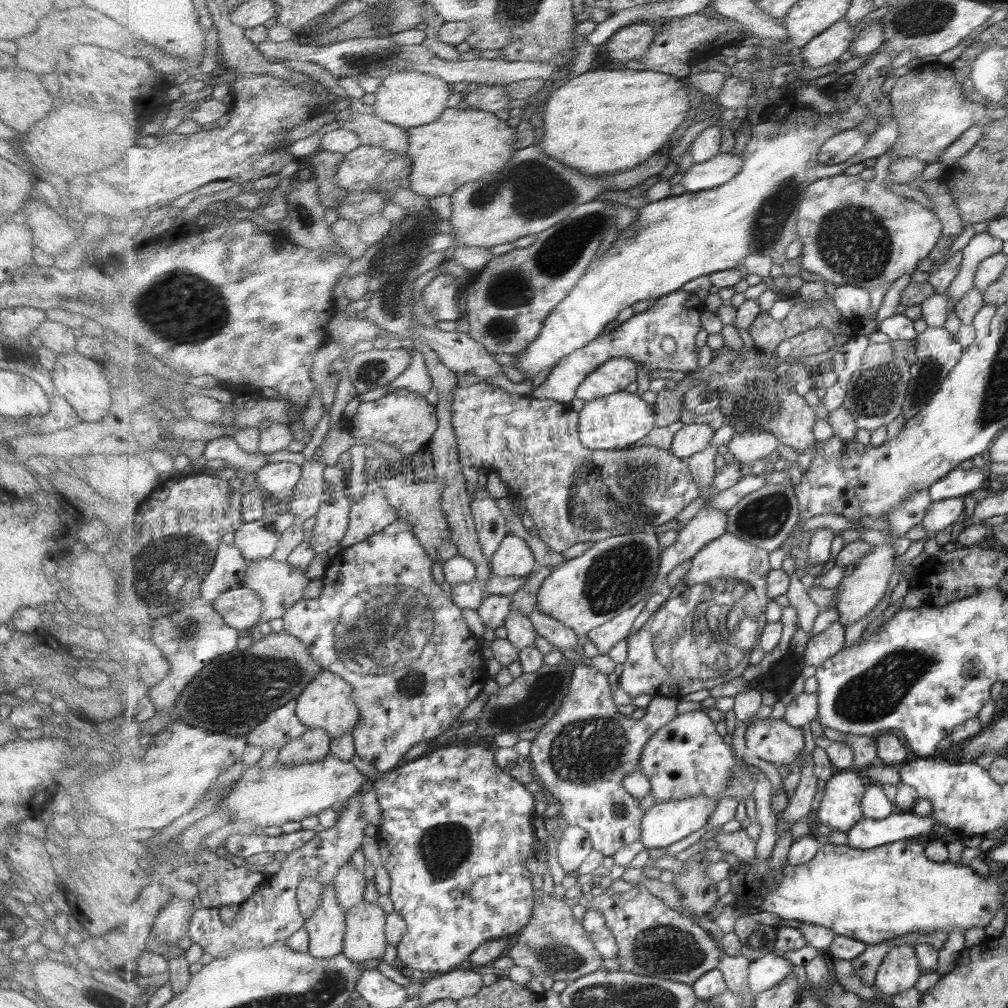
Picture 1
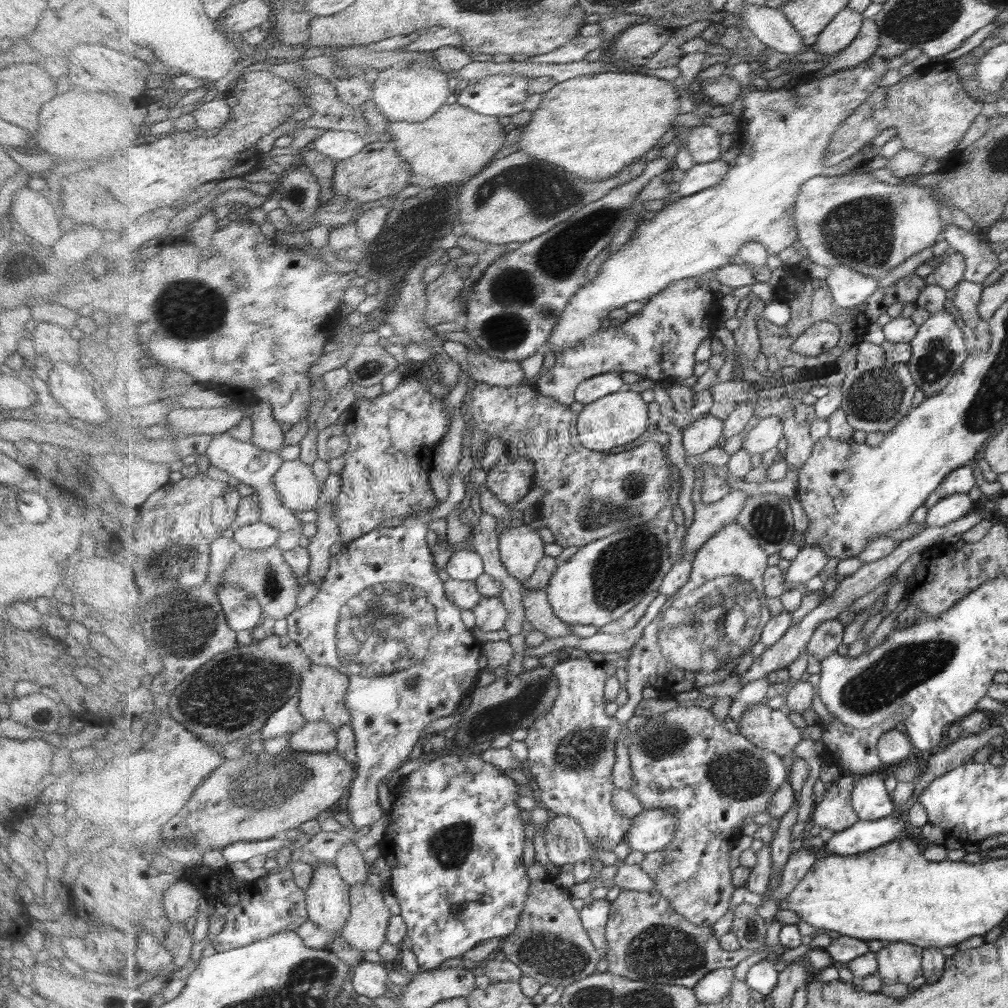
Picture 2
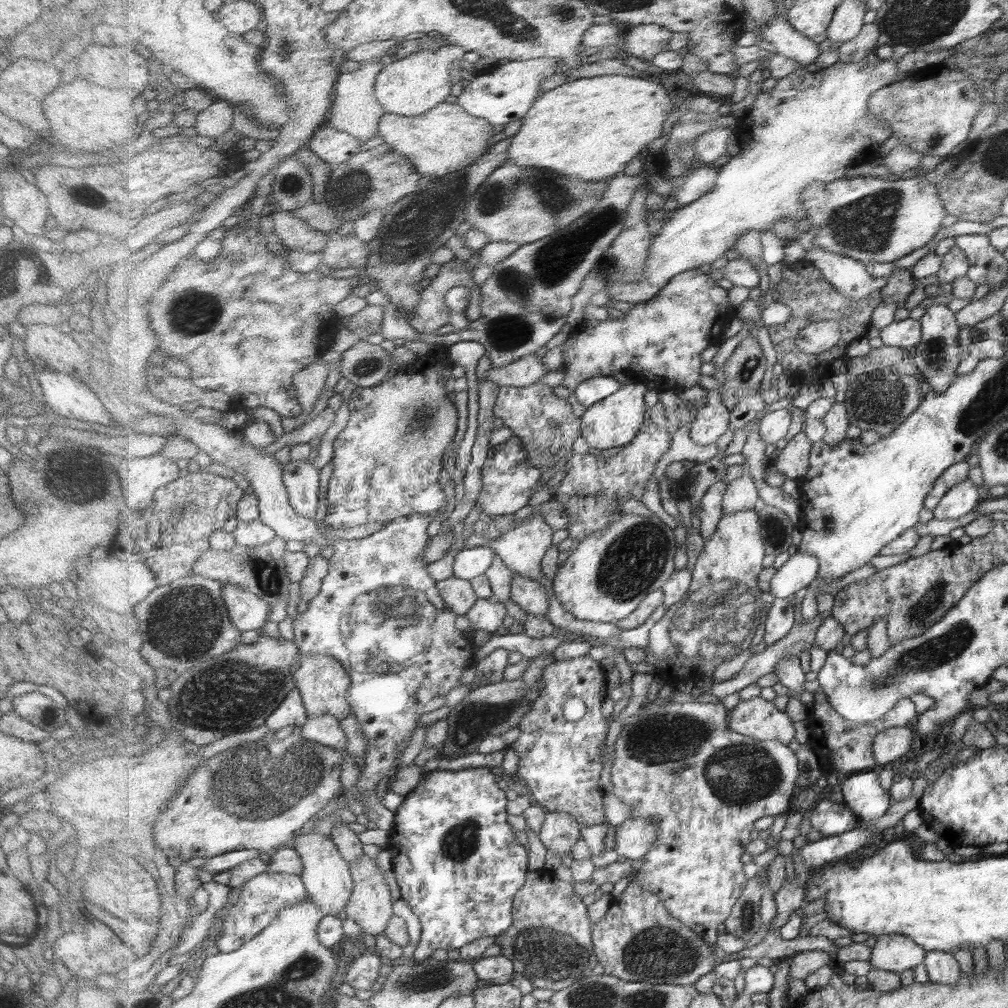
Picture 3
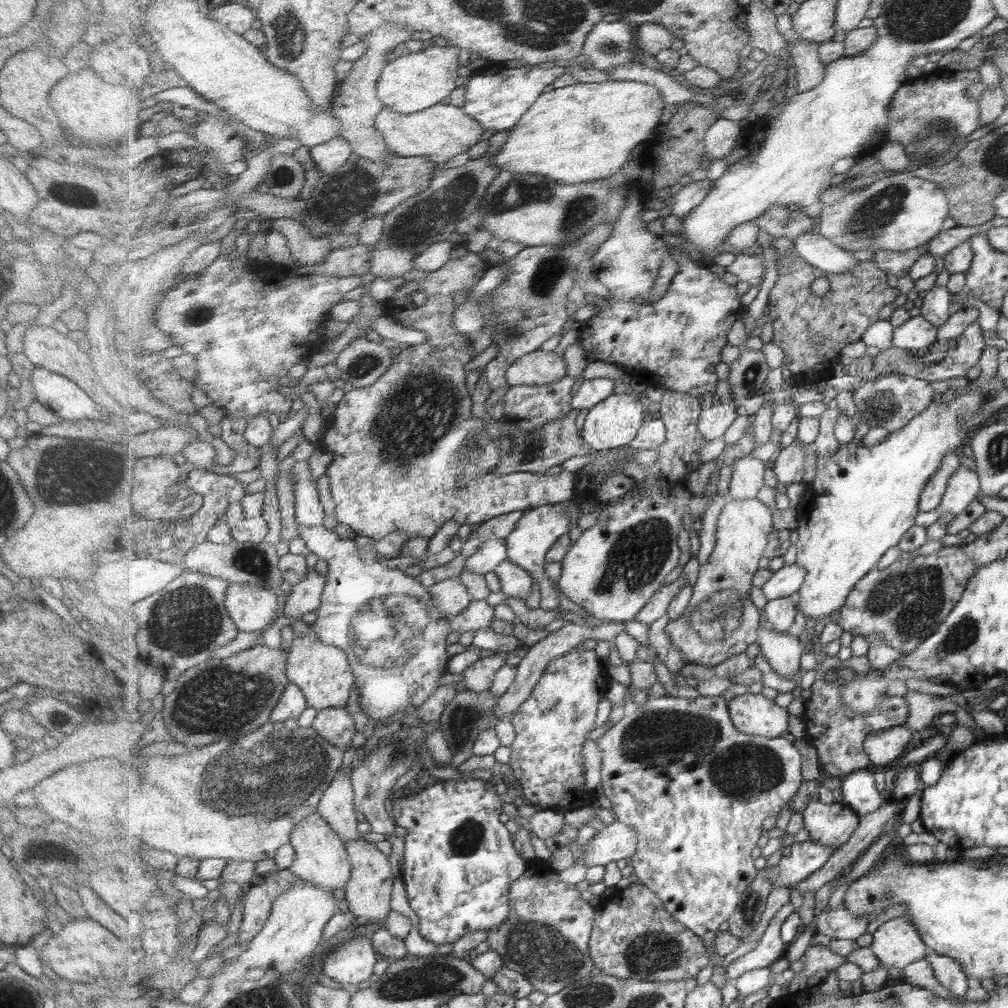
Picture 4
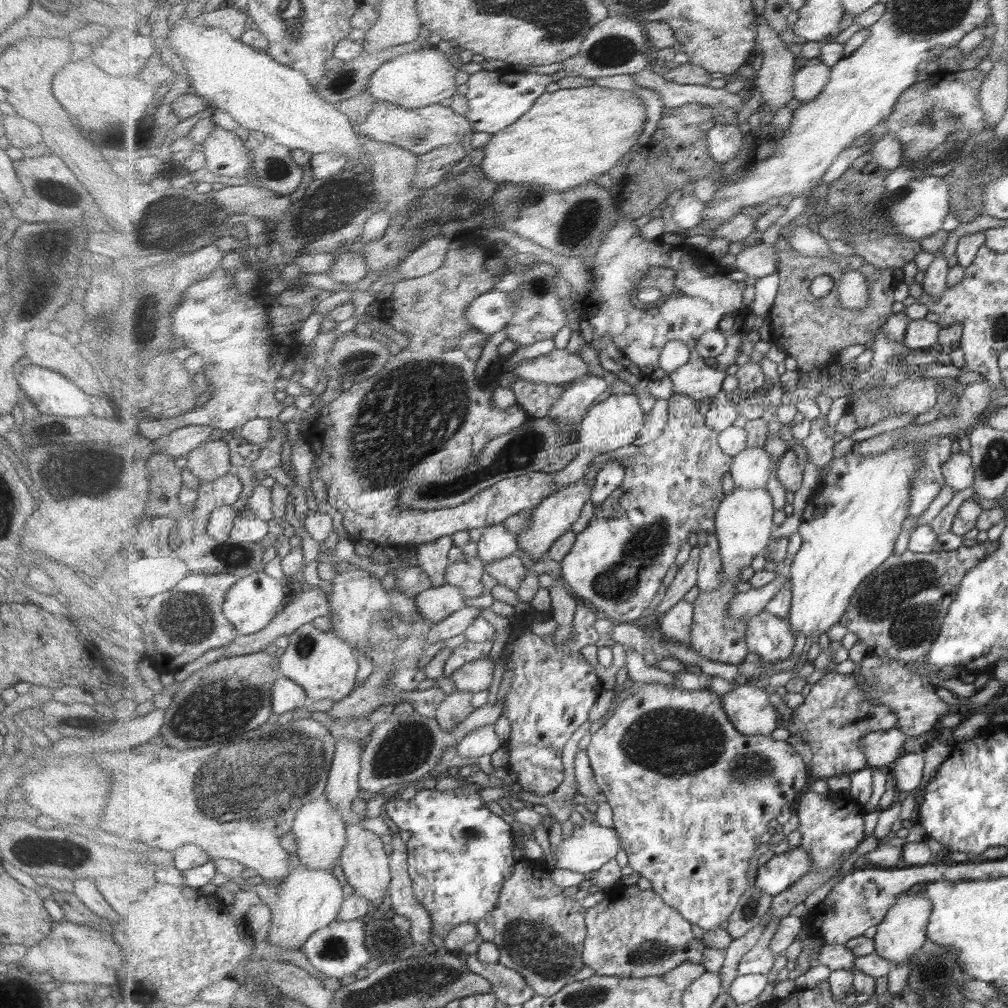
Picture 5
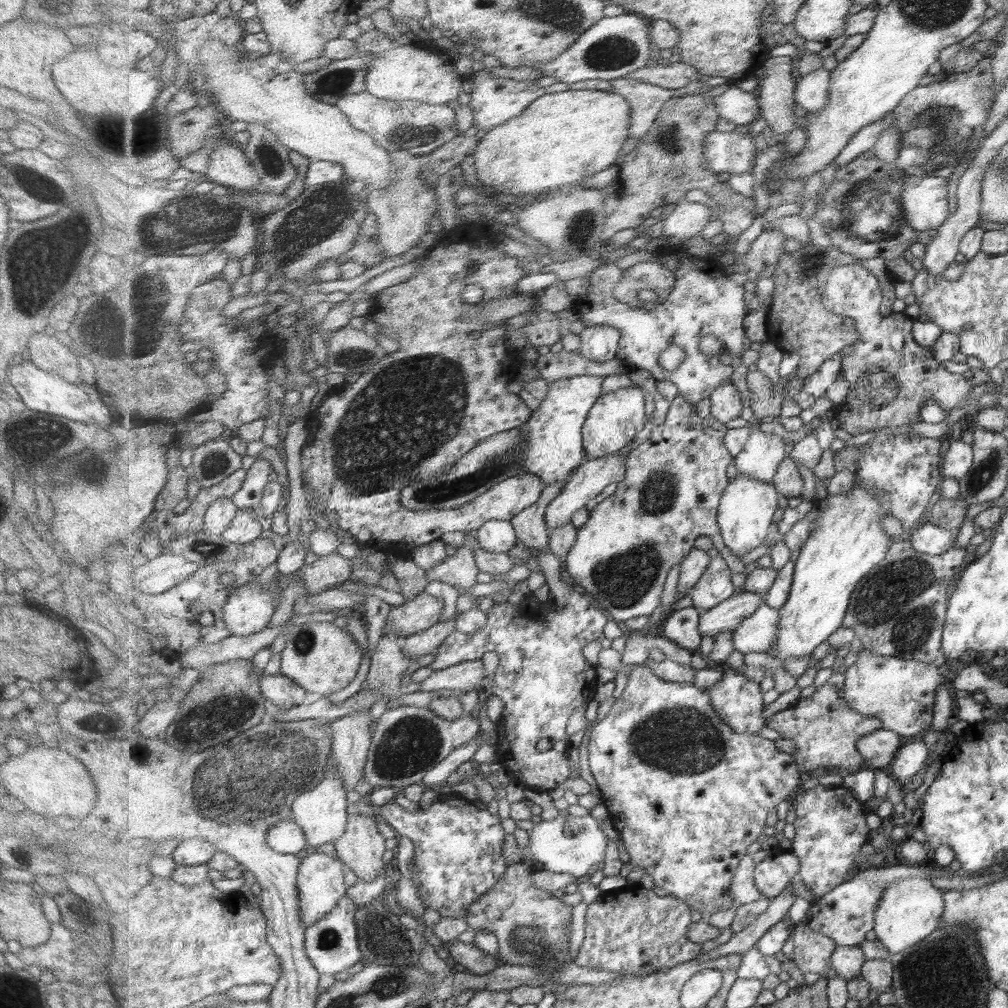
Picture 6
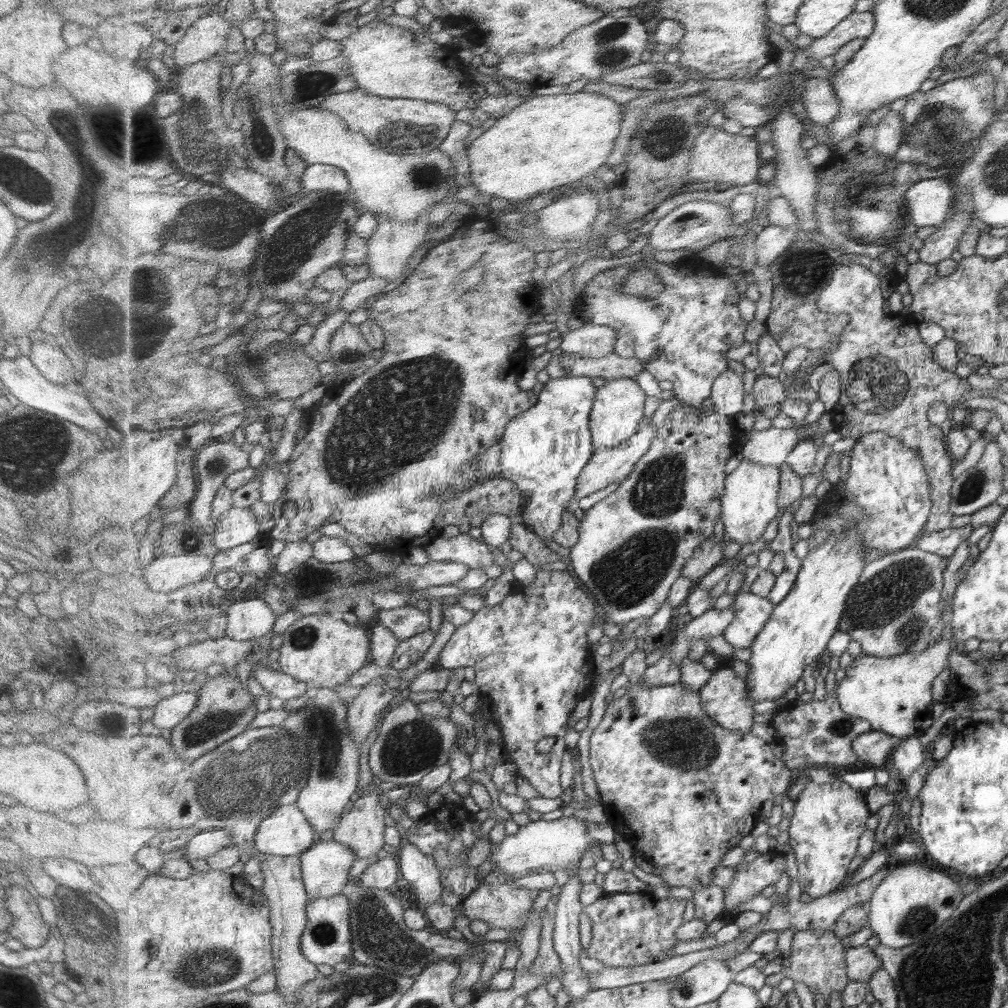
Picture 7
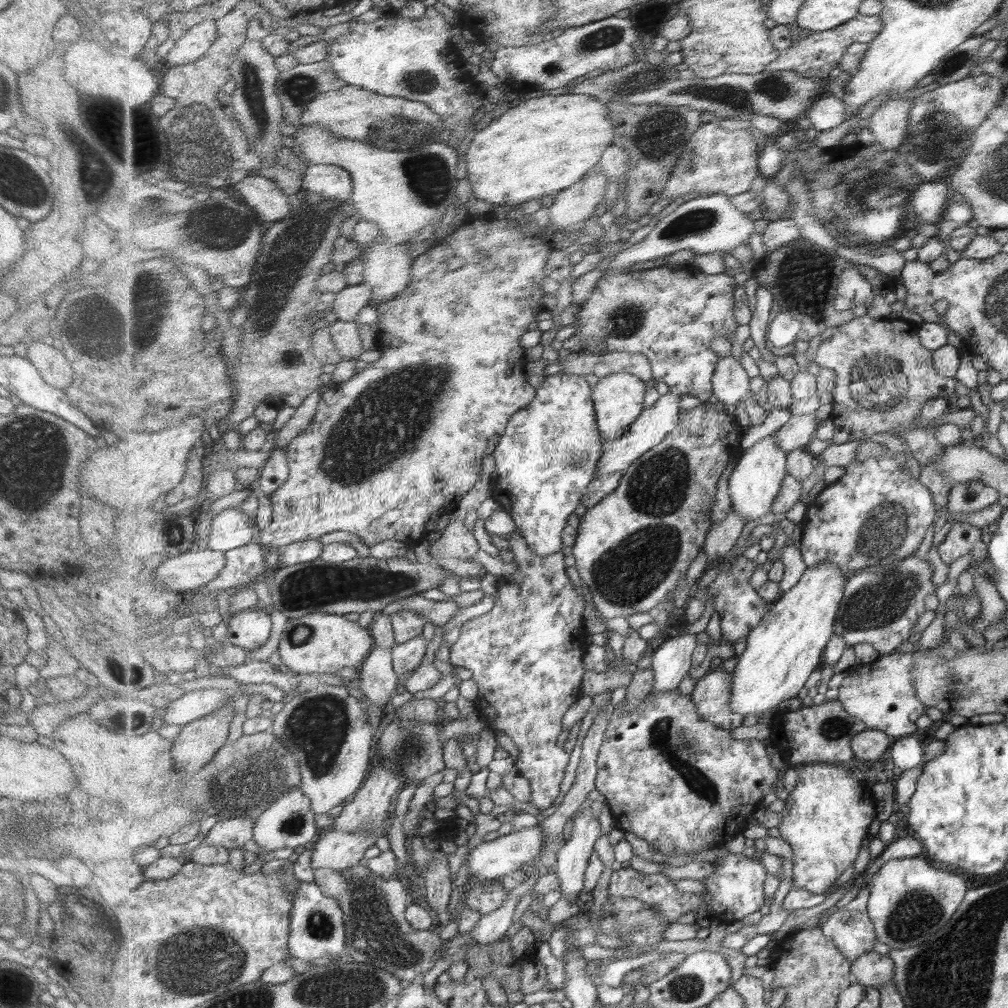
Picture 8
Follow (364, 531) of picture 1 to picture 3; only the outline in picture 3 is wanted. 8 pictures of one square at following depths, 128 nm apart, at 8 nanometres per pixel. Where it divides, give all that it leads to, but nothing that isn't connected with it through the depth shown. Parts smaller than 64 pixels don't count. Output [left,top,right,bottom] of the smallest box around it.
[323,342,457,528]

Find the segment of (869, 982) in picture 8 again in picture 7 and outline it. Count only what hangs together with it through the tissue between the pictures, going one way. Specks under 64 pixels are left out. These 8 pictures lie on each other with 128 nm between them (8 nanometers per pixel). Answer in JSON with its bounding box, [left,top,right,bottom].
[845,944,884,982]

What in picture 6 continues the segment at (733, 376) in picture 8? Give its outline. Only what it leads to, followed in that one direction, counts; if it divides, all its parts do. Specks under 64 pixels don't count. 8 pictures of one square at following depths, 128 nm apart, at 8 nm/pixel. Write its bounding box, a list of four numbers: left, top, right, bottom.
[708,380,743,423]

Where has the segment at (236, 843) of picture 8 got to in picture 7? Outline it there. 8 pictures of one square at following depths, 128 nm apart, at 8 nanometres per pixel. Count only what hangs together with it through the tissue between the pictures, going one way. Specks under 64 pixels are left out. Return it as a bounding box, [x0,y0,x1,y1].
[184,829,232,860]

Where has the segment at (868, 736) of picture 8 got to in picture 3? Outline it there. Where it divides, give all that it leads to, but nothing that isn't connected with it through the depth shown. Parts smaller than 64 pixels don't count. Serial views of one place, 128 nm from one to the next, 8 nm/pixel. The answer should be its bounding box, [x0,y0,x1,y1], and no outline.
[872,726,915,767]

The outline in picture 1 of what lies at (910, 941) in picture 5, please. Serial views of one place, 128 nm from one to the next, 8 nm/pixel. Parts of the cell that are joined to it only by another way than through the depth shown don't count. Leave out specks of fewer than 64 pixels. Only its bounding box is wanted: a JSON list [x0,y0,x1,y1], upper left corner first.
[875,946,924,996]

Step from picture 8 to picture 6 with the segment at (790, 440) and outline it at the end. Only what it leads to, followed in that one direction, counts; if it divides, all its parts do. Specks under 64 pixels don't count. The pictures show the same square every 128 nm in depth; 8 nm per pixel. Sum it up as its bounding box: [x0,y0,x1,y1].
[734,425,790,482]

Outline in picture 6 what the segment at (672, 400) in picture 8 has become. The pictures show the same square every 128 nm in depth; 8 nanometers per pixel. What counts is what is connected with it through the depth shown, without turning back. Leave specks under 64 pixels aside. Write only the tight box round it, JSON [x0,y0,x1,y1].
[545,452,628,530]

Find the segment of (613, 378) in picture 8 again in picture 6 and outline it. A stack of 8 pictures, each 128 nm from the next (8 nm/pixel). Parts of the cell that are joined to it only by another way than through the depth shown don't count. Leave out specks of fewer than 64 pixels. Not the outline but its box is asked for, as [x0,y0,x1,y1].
[581,387,647,464]

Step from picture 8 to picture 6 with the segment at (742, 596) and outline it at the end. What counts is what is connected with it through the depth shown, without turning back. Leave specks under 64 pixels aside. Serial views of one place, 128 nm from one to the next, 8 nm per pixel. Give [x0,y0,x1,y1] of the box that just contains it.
[733,601,780,655]

